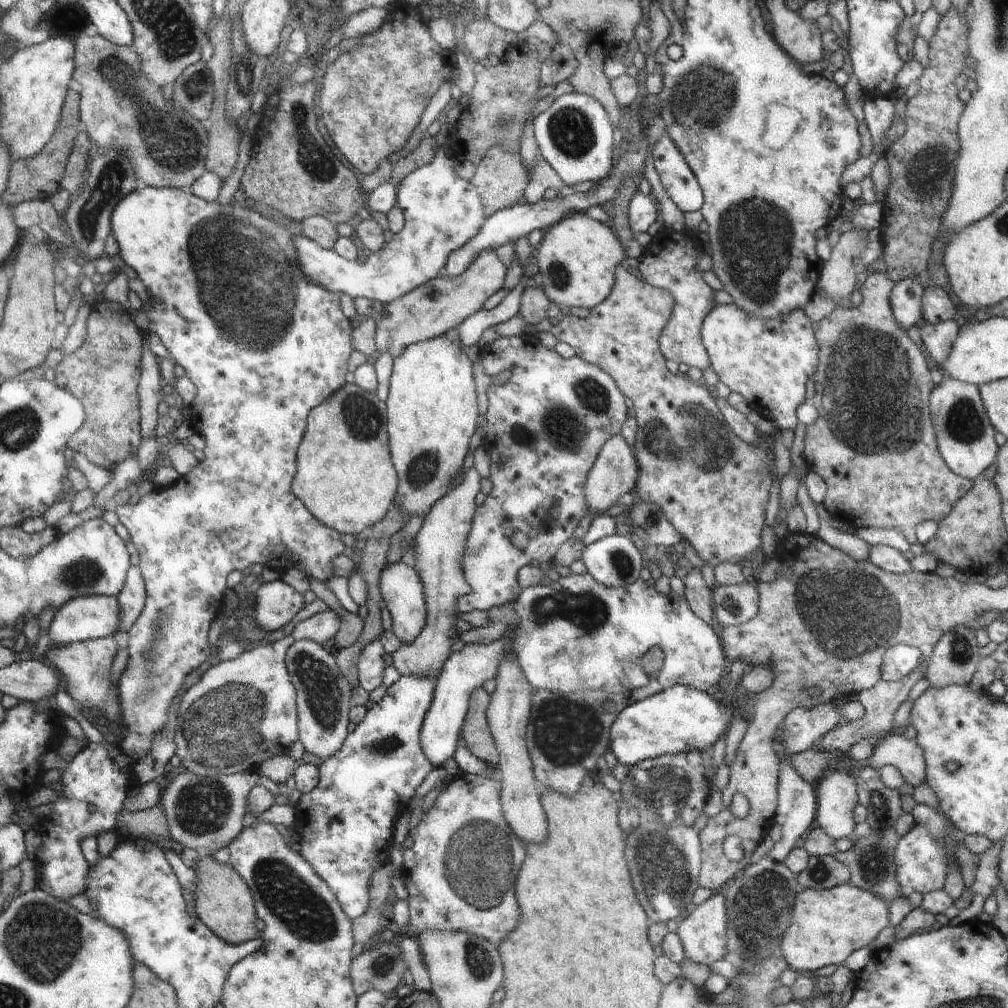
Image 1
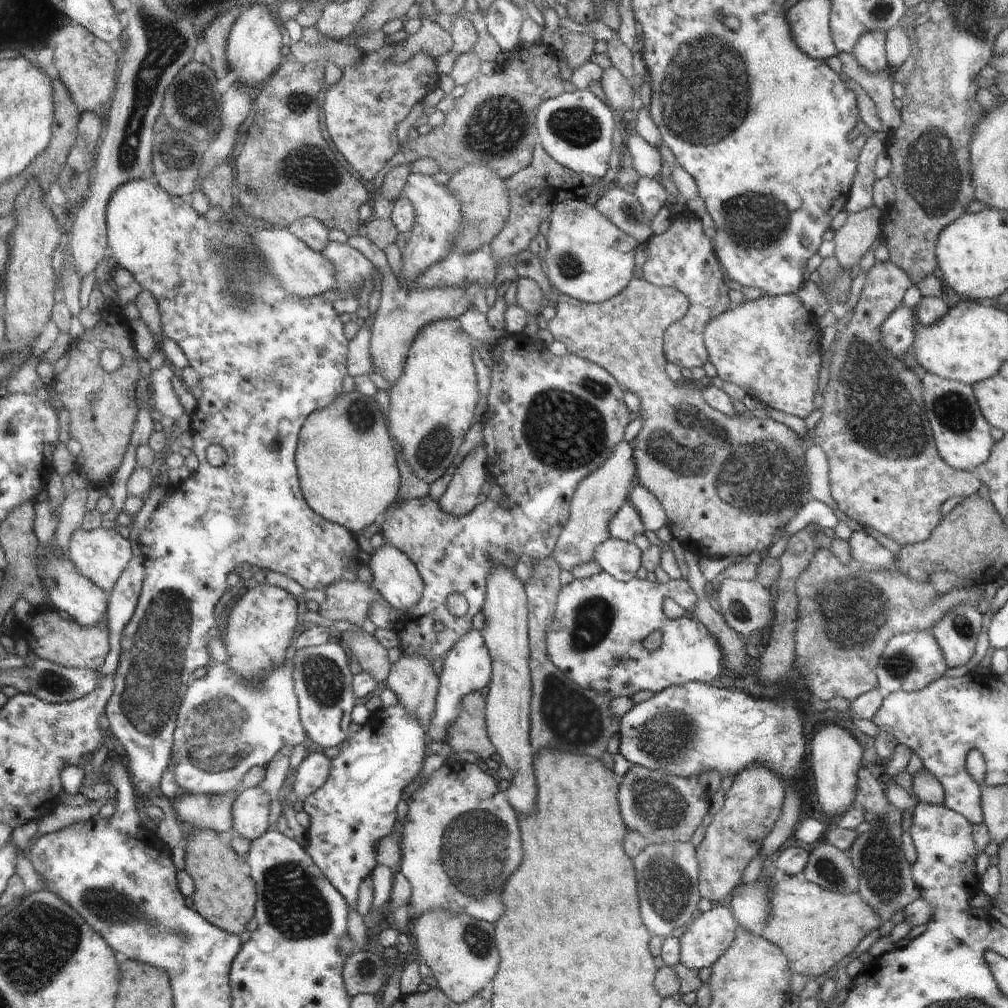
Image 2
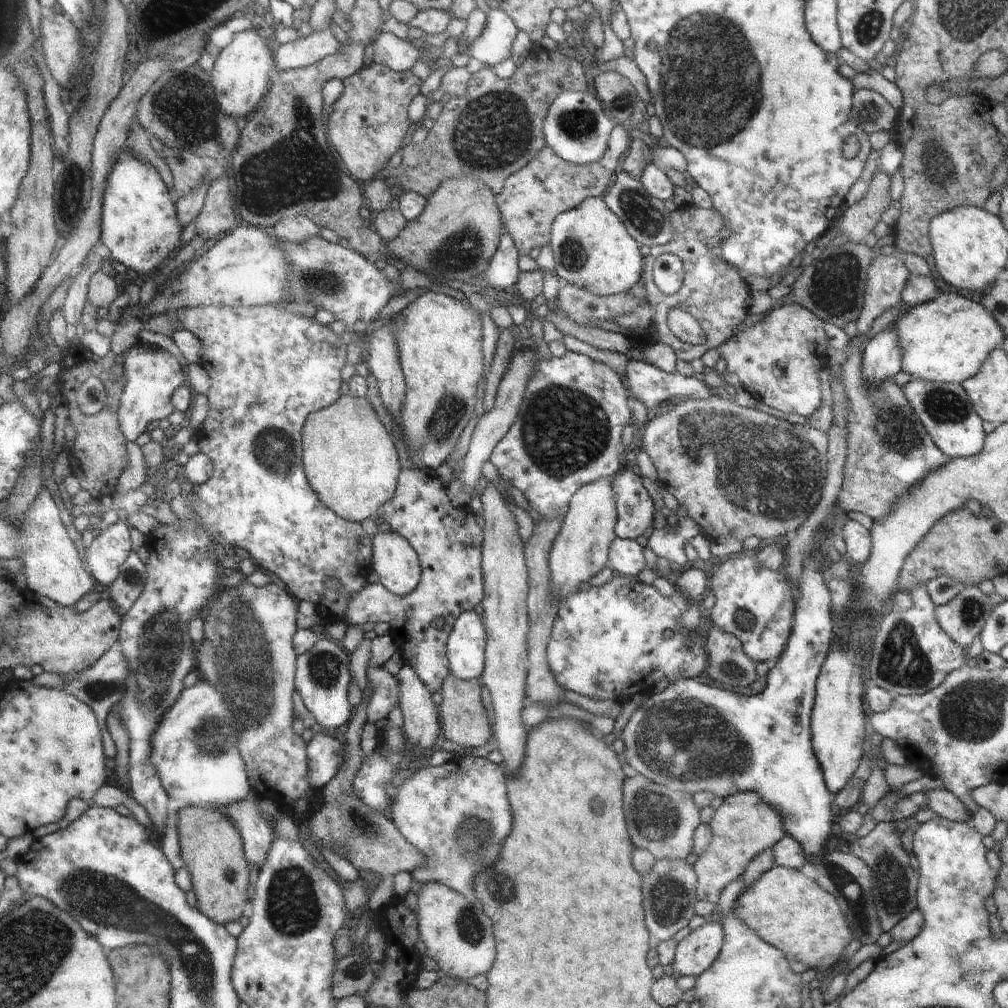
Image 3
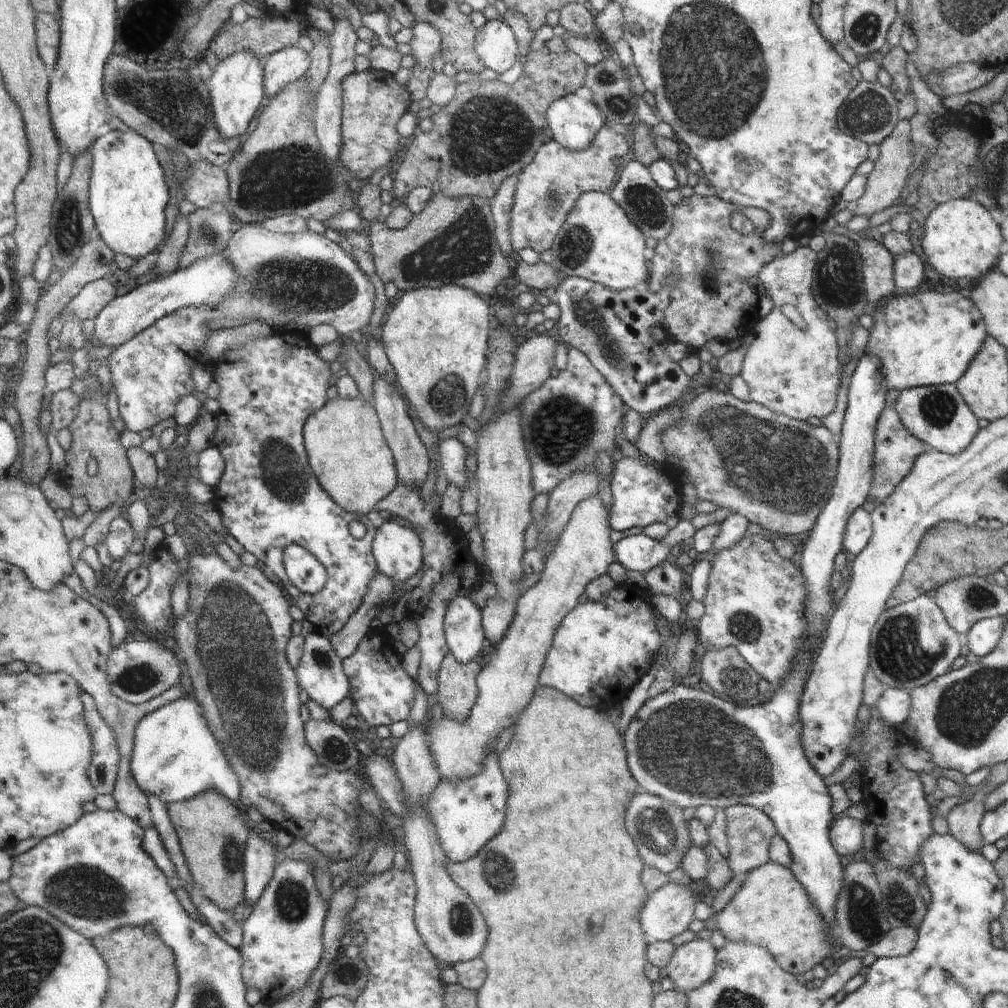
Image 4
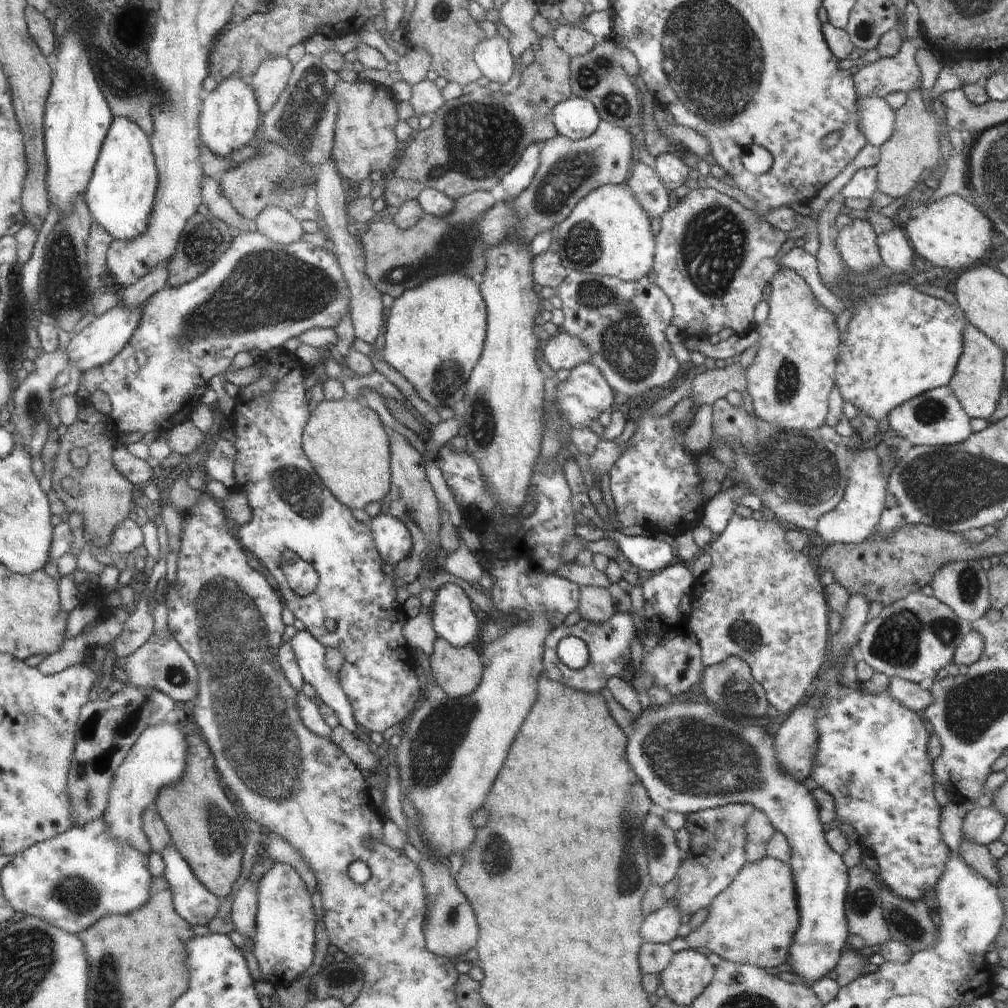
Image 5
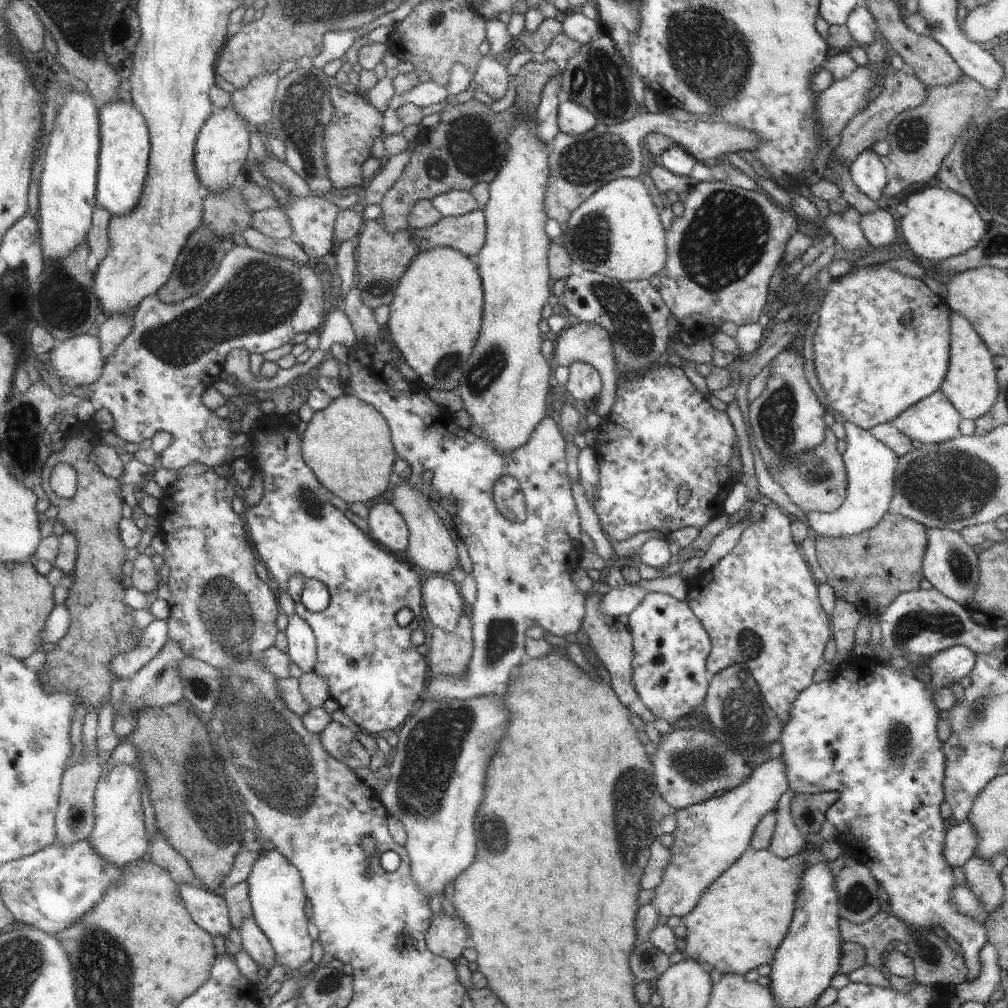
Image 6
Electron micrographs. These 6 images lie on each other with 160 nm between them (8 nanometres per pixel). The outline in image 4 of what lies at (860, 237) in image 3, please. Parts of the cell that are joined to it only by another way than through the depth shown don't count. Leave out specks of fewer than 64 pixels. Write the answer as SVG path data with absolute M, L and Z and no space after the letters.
M900 118L894 130L879 144L880 153L875 160L874 168L868 175L865 193L854 203L854 216L865 214L869 218L881 210L893 206L894 200L900 196L900 190L906 182L908 170L912 166L912 160L916 160L912 140L910 140L910 122L908 119Z

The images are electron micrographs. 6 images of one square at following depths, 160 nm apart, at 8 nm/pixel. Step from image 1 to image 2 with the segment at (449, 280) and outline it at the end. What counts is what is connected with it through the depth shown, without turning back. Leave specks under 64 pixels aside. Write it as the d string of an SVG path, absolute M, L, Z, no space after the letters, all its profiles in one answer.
M363 233L355 237L349 237L347 242L350 247L361 251L378 273L383 274L381 304L374 314L371 324L371 339L369 351L375 371L380 372L388 382L394 386L401 377L408 362L409 350L412 342L416 340L421 330L426 328L432 321L442 321L446 319L458 319L461 314L468 311L470 304L486 314L489 311L489 304L484 298L484 287L481 285L469 285L468 287L446 287L445 289L414 289L406 290L397 285L397 278L386 266L388 262L384 251L380 250L376 244L370 242Z

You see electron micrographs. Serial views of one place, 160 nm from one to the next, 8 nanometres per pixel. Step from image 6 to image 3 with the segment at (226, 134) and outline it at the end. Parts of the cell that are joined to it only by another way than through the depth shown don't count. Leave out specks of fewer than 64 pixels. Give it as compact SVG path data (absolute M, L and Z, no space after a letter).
M256 27L233 34L232 42L221 50L214 68L209 72L222 113L236 120L244 119L260 100L264 100L262 96L268 90L268 80L271 77L268 74L272 70L272 64L275 64L272 52L273 50L268 50L264 40L258 36Z

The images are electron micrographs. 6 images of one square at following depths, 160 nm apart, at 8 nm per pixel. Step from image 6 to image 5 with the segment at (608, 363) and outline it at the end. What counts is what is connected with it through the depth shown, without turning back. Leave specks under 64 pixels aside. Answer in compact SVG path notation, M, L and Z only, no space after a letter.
M559 331L548 340L542 349L543 358L552 370L572 370L582 363L590 362L593 352L578 337Z

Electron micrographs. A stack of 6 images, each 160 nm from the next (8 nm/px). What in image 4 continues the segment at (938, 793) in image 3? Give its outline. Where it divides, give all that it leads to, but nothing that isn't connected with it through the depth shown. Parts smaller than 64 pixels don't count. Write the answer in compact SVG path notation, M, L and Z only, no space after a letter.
M972 799L953 807L945 816L951 835L968 850L979 852L984 844L979 829L984 812L982 802Z

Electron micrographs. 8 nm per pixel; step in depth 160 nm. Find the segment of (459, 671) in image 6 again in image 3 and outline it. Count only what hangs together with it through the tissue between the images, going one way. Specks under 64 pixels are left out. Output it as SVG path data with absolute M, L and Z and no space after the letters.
M452 673L444 679L440 687L442 694L441 717L443 741L450 740L464 746L478 748L484 746L490 738L490 722L486 718L486 710L482 708L482 696L480 696L480 682L478 679L469 681L460 680Z

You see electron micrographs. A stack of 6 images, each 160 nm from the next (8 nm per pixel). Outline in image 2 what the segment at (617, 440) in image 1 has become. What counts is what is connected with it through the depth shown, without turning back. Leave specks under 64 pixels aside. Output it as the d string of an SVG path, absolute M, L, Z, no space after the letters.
M619 442L610 453L608 461L604 462L590 478L578 487L578 498L574 498L574 518L570 518L570 526L566 526L566 534L562 534L562 542L558 543L558 554L553 559L561 570L571 571L578 565L595 560L595 550L608 537L610 521L621 510L621 506L628 502L632 478L637 474L637 463L634 458L633 446L627 442Z

